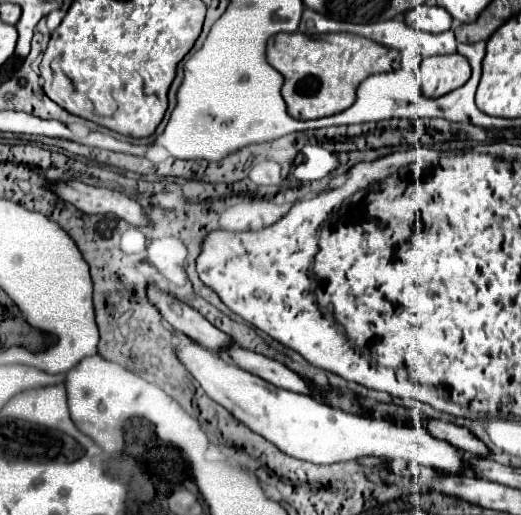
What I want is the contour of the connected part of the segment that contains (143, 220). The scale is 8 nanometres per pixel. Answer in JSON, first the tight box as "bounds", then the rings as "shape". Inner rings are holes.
{"bounds":[51,181,151,227],"shape":[[[79,181],[69,183],[55,183],[51,189],[63,199],[75,205],[79,211],[91,215],[91,213],[113,213],[121,219],[125,219],[131,225],[137,227],[149,227],[151,219],[145,213],[145,209],[133,201],[131,197],[103,187],[91,187],[83,185]]]}

